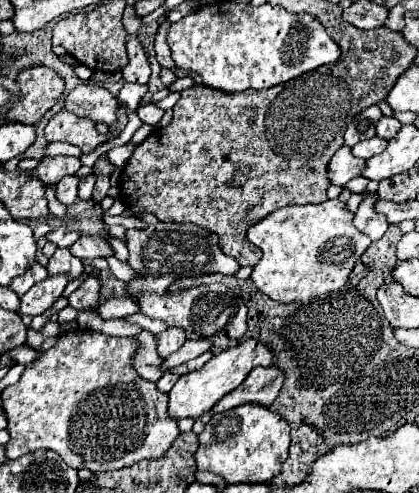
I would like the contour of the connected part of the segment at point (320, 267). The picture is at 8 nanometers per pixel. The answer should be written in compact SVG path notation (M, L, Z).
M328 199L320 205L290 205L266 215L246 233L248 241L262 249L262 259L250 279L262 293L280 303L308 301L338 291L370 245L370 239L354 227L352 219L340 199Z

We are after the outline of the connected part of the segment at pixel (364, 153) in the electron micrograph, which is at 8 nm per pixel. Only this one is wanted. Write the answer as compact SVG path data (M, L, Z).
M372 137L372 139L366 139L366 141L360 141L356 147L352 147L352 155L354 157L360 157L360 159L370 159L378 153L382 153L386 149L388 141L382 139L382 137Z

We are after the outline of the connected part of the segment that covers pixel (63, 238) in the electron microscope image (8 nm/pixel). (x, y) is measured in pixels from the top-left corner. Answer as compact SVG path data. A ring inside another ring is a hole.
M62 225L60 229L48 233L46 239L52 241L52 243L56 243L58 247L70 247L70 245L74 245L74 243L80 239L80 231L72 229L72 227L68 227L68 225Z

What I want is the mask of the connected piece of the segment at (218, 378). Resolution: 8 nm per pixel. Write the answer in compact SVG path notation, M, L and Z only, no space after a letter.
M248 339L248 341L240 341L238 345L228 347L222 353L216 353L210 361L206 361L206 365L198 371L186 373L178 379L178 383L174 385L174 389L170 391L170 403L168 403L168 413L174 419L182 419L182 417L192 417L198 419L204 411L210 411L212 405L216 401L220 401L226 393L230 393L232 389L236 389L254 367L268 367L272 365L272 349L268 345L264 345L262 341L256 339Z

